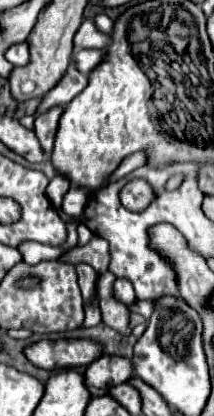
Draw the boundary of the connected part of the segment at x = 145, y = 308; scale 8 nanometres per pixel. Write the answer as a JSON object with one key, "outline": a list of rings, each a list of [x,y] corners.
{"outline":[[[136,301],[134,305],[130,305],[130,311],[134,311],[134,313],[142,313],[146,319],[150,319],[154,307],[156,307],[154,301]]]}

